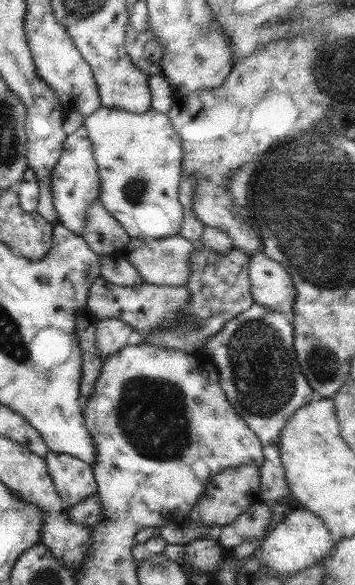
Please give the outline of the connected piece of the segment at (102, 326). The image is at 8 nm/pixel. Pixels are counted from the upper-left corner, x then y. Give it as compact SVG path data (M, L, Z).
M120 319L98 320L95 327L95 343L102 359L128 346L128 338L133 331Z

